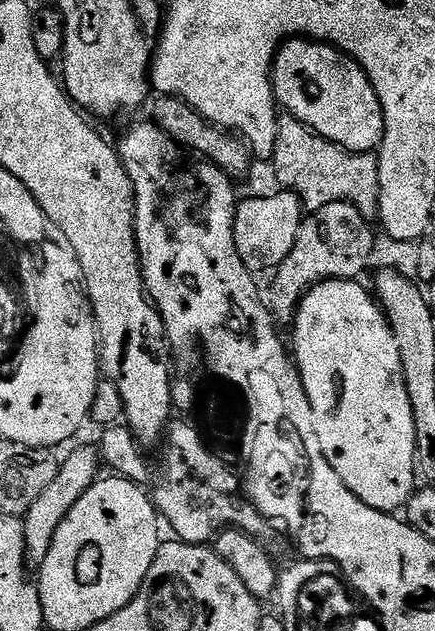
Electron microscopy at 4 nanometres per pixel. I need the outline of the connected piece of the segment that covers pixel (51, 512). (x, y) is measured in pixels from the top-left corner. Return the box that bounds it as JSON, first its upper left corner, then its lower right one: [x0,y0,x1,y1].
[23,446,102,565]

